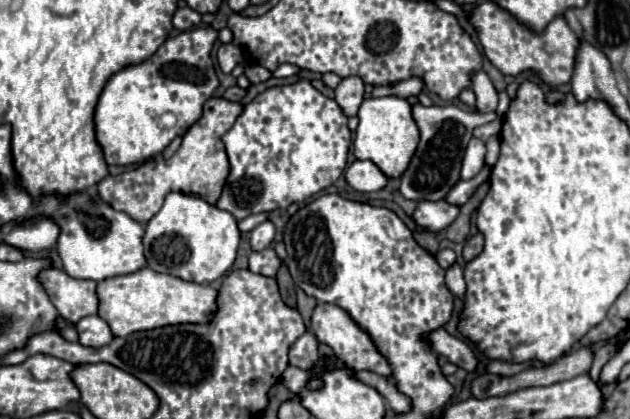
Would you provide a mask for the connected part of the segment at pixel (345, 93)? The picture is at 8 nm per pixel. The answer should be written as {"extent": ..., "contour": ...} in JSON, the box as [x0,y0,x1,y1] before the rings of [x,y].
{"extent":[336,76,364,116],"contour":[[[352,76],[352,80],[342,78],[342,82],[336,88],[336,102],[340,110],[346,116],[356,116],[362,100],[364,100],[364,82],[358,76]]]}

